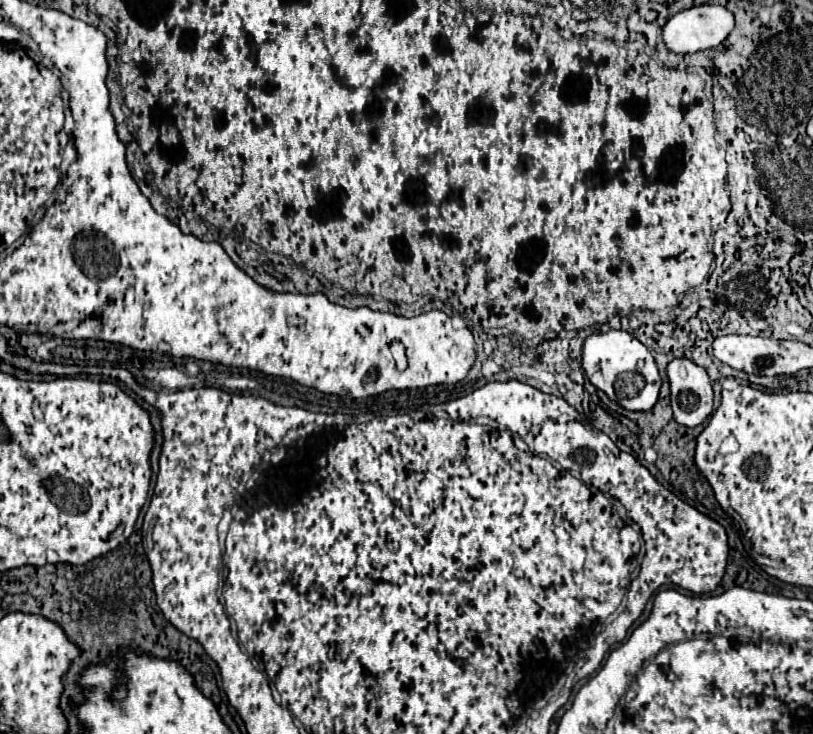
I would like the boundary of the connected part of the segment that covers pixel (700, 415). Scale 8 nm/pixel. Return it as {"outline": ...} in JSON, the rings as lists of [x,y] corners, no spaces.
{"outline":[[[674,358],[666,366],[670,404],[678,424],[696,428],[712,414],[712,382],[704,368],[688,358]]]}

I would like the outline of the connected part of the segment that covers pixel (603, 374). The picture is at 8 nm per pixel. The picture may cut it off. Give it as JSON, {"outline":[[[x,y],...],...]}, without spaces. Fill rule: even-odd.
{"outline":[[[610,330],[606,334],[588,336],[582,346],[582,368],[586,372],[586,378],[596,388],[606,392],[610,400],[618,402],[626,410],[648,412],[658,400],[662,380],[654,364],[654,358],[640,340],[636,340],[632,334],[624,330]],[[616,378],[618,378],[618,394],[614,392]]]}

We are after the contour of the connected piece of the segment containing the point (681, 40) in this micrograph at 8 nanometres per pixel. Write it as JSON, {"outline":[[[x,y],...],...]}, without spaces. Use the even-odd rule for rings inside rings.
{"outline":[[[702,4],[702,6],[692,6],[688,10],[682,10],[672,18],[668,18],[668,22],[662,28],[662,40],[666,48],[674,54],[692,54],[698,50],[716,48],[726,40],[732,28],[734,28],[734,16],[724,6]]]}

